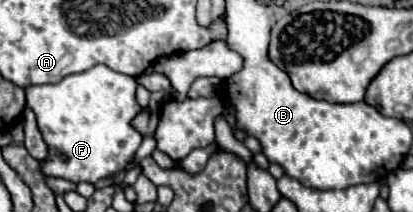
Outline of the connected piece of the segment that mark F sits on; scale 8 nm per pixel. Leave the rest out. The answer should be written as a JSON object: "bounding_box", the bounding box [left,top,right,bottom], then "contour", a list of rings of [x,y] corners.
{"bounding_box":[26,64,142,184],"contour":[[[104,64],[70,74],[58,84],[26,86],[26,106],[34,112],[38,128],[50,148],[48,160],[42,162],[42,172],[72,182],[96,184],[124,170],[142,142],[142,136],[130,126],[130,120],[140,112],[134,98],[136,86],[136,78],[118,74]]]}

